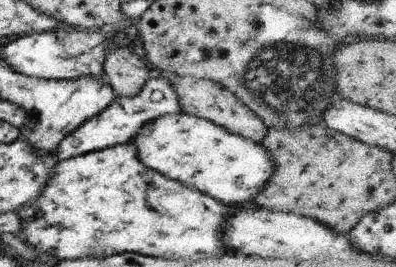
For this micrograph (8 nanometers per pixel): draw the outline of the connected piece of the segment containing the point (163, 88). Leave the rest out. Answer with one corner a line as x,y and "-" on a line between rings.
157,72
143,85
143,88
132,97
116,96
113,102
101,114
85,121
79,128
68,134
56,148
58,161
78,157
90,152
100,151
115,145
131,142
135,133
143,126
166,114
181,112
178,96
172,90
171,76
167,72

